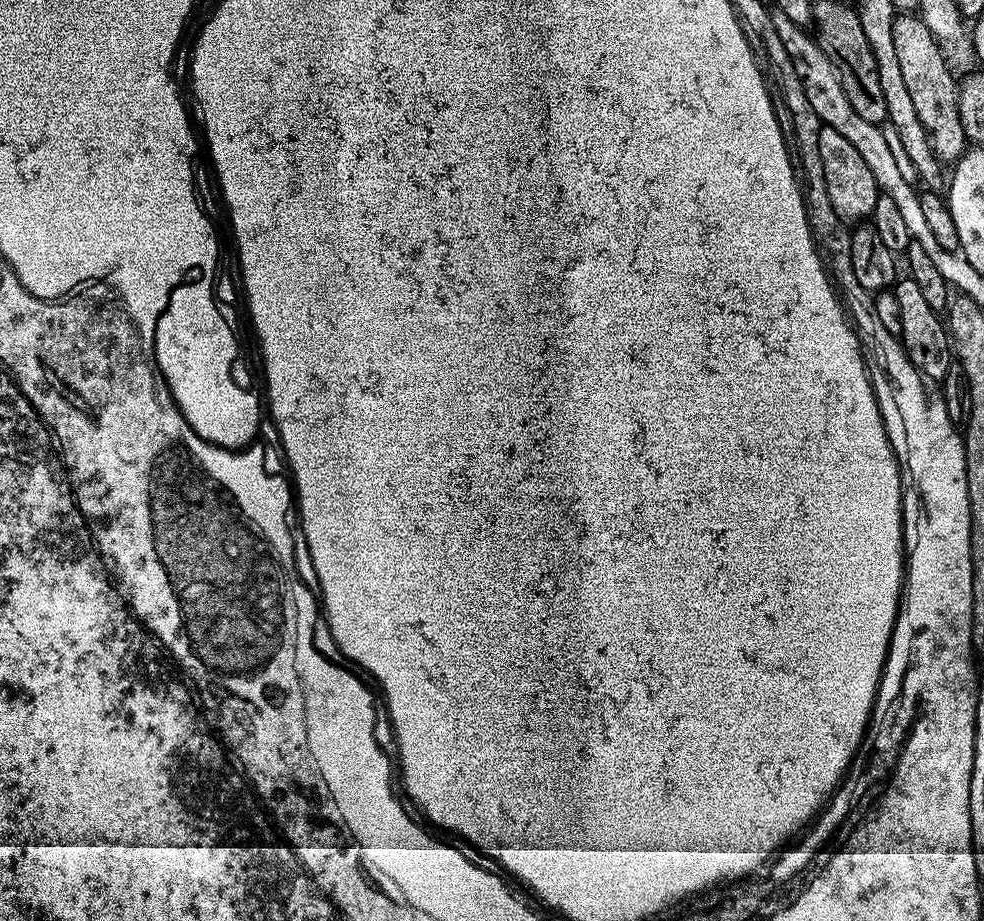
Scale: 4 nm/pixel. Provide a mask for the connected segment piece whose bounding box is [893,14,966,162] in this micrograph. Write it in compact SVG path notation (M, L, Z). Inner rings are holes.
M900 14L893 22L895 54L914 110L927 132L929 146L941 162L955 162L966 151L962 118L958 114L958 80L944 60L940 43L930 34L926 22L916 14Z

